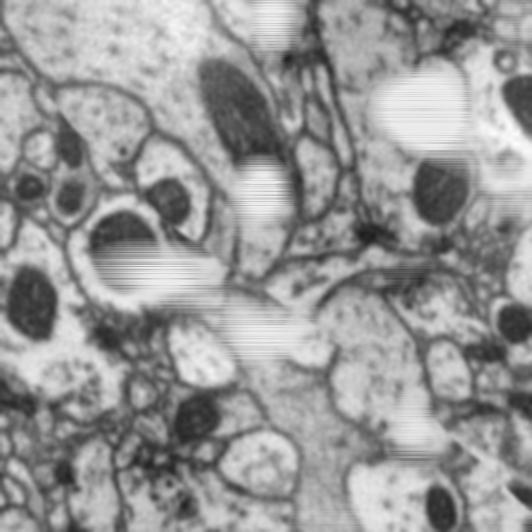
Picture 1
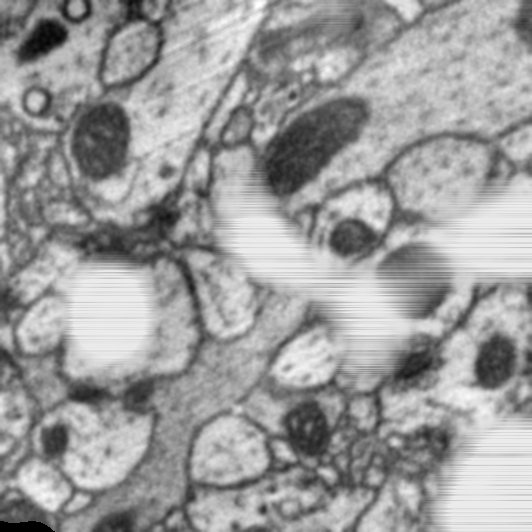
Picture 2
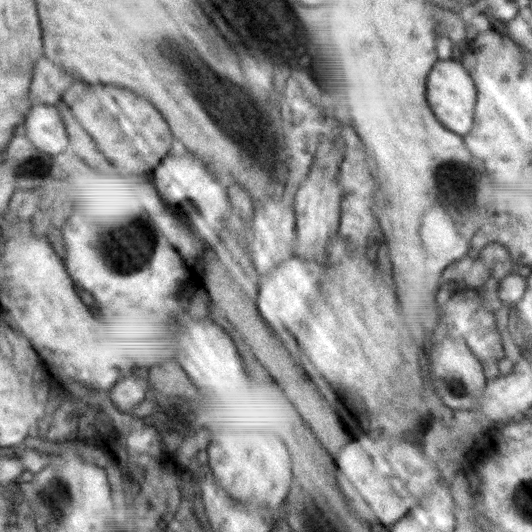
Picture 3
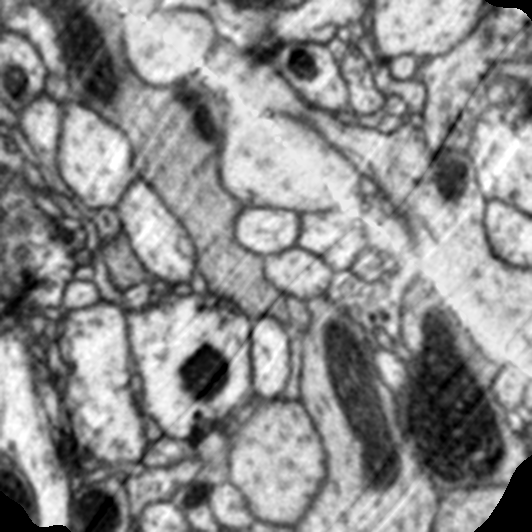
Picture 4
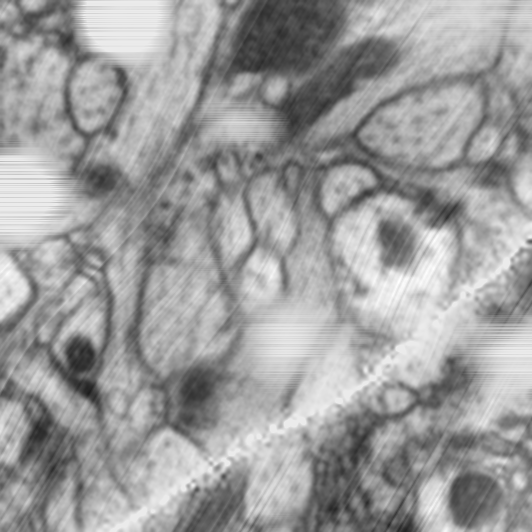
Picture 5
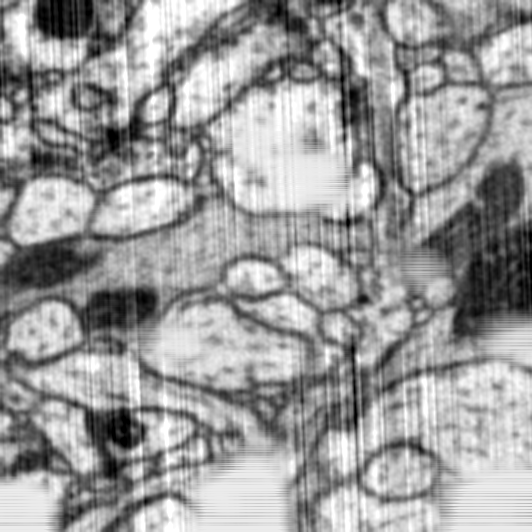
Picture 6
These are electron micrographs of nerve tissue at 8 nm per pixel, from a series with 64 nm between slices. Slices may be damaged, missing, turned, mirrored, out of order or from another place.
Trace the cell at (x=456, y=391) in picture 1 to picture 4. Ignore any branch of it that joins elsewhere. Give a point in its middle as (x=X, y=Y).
(x=314, y=74)

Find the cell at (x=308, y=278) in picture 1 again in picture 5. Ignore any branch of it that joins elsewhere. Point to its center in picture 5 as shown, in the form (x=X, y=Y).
(x=259, y=279)

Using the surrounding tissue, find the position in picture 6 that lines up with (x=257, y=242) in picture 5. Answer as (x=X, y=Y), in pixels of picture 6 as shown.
(x=280, y=288)

